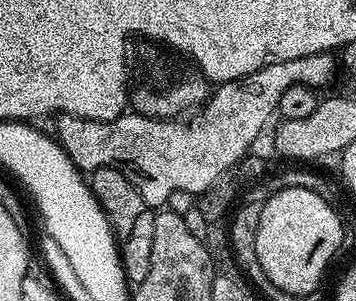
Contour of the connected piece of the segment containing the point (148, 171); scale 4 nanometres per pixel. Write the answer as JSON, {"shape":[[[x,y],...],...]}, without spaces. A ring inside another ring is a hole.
{"shape":[[[323,51],[314,53],[310,57],[294,57],[290,61],[278,61],[267,63],[262,69],[254,73],[246,73],[246,77],[238,77],[234,81],[226,81],[219,84],[209,94],[208,102],[203,104],[188,118],[151,119],[145,115],[135,113],[121,113],[116,119],[103,123],[102,121],[90,121],[73,115],[55,116],[56,132],[54,138],[64,152],[70,157],[74,166],[81,172],[91,173],[99,167],[118,169],[138,193],[142,193],[142,201],[146,201],[149,207],[160,209],[168,202],[168,195],[175,191],[185,191],[193,197],[199,196],[207,187],[214,185],[226,169],[230,169],[245,155],[253,150],[256,138],[264,131],[264,123],[268,123],[277,114],[282,93],[290,89],[290,85],[306,85],[313,89],[321,89],[336,75],[338,71],[338,59],[335,54]]]}

